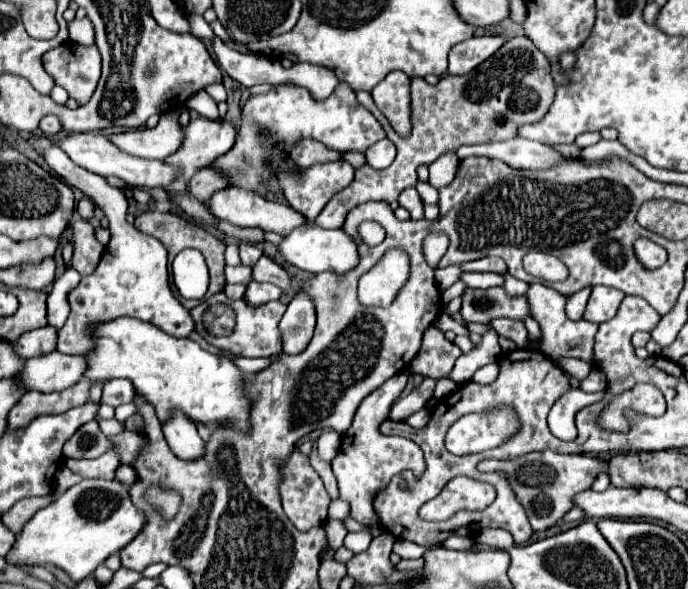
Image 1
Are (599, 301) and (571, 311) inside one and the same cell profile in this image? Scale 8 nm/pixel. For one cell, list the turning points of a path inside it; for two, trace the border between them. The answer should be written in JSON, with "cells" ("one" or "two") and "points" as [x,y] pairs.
{"cells":"two","points":[[583,320],[583,316],[591,295],[591,286]]}

